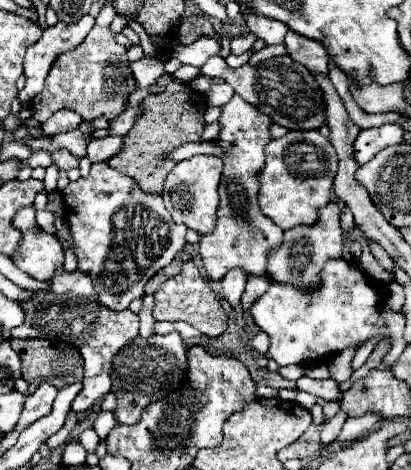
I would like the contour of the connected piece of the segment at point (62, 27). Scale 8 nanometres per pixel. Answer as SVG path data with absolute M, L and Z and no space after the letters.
M84 16L76 24L56 24L44 30L42 38L36 46L30 46L24 58L24 76L26 86L18 94L22 102L30 102L44 86L44 78L52 66L52 62L66 50L76 48L90 28L94 26L94 16Z

